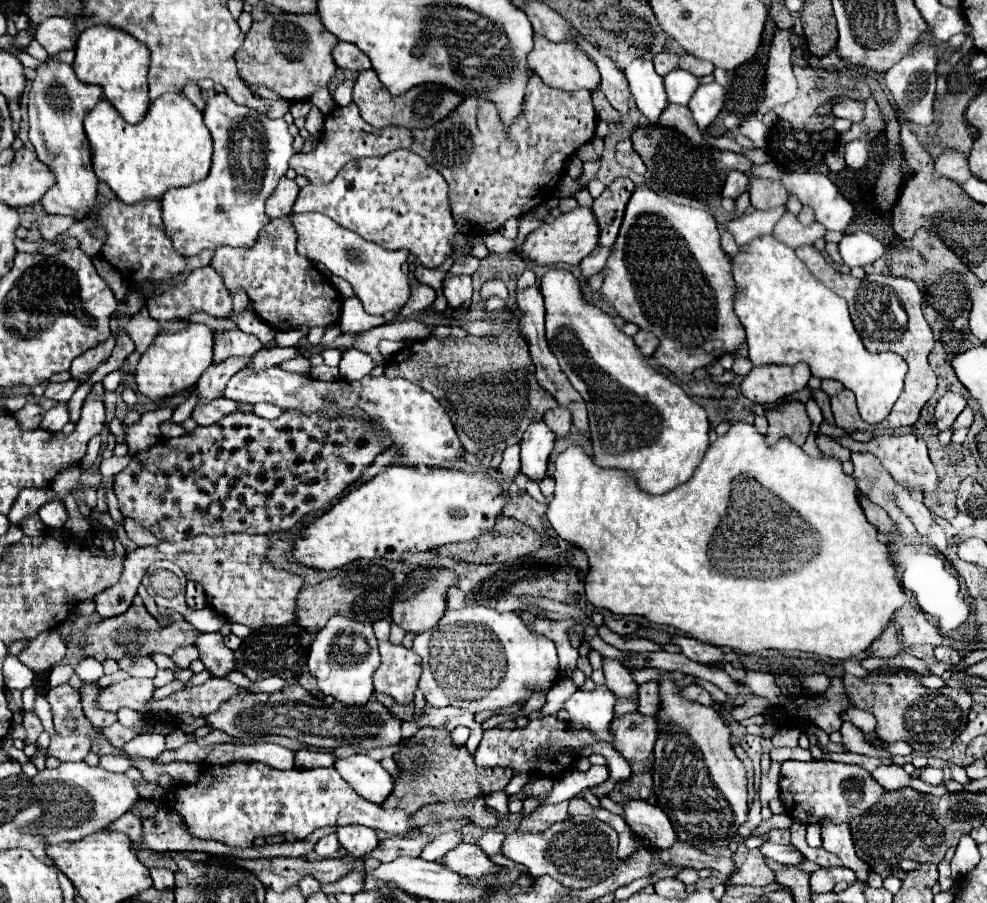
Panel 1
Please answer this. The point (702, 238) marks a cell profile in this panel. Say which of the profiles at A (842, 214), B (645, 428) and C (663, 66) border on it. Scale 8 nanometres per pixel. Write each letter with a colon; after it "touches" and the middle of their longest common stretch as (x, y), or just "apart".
A: apart
B: touches (675, 379)
C: apart

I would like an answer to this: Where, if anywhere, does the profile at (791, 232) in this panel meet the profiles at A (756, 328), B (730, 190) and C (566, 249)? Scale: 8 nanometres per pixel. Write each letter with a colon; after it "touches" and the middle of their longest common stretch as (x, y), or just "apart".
A: touches (781, 242)
B: apart
C: apart

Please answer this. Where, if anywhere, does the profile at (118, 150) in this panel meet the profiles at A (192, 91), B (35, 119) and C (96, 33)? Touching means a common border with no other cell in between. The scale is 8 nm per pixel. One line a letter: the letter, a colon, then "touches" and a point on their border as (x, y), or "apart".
A: touches (191, 101)
B: touches (88, 141)
C: touches (121, 115)

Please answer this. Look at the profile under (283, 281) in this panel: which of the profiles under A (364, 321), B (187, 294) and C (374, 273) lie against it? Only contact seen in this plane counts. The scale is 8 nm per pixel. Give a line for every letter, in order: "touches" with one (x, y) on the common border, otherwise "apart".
A: touches (340, 310)
B: touches (221, 278)
C: touches (296, 242)

